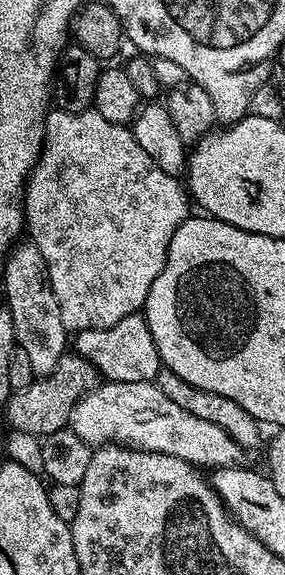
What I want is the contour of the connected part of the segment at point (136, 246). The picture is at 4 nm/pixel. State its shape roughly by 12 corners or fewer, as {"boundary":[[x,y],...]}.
{"boundary":[[49,110],[24,189],[70,333],[137,314],[190,196],[123,123]]}

